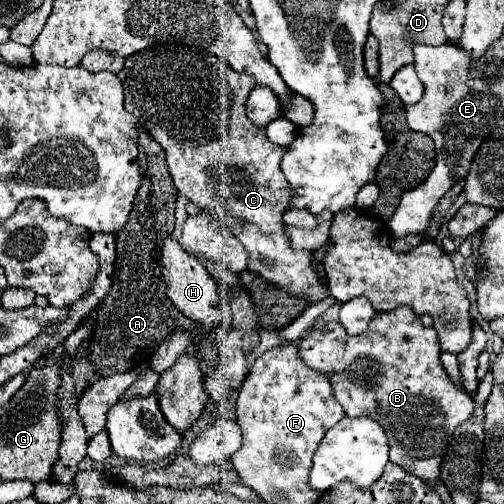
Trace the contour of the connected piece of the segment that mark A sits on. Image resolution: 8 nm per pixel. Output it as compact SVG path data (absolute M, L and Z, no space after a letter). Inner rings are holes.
M140 131L138 135L138 165L142 181L128 223L122 227L122 233L118 233L116 239L114 285L102 301L102 309L98 311L92 341L92 361L98 363L98 369L104 377L122 373L132 365L150 359L154 349L158 349L158 345L162 345L162 341L176 329L196 329L194 319L180 313L166 295L160 253L162 241L174 229L174 207L178 191L174 189L172 177L168 173L164 149L146 131Z

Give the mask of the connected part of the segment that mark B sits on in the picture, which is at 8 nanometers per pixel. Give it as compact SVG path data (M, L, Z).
M396 307L388 313L376 313L368 329L356 337L346 335L340 323L316 321L314 327L300 339L298 357L308 367L328 375L334 387L334 397L344 407L348 417L372 415L378 419L390 441L392 463L400 465L426 483L434 483L440 477L442 455L452 441L454 429L462 425L474 411L474 401L466 391L454 385L444 365L440 363L440 343L436 331L432 327L424 327L420 317L410 307Z

